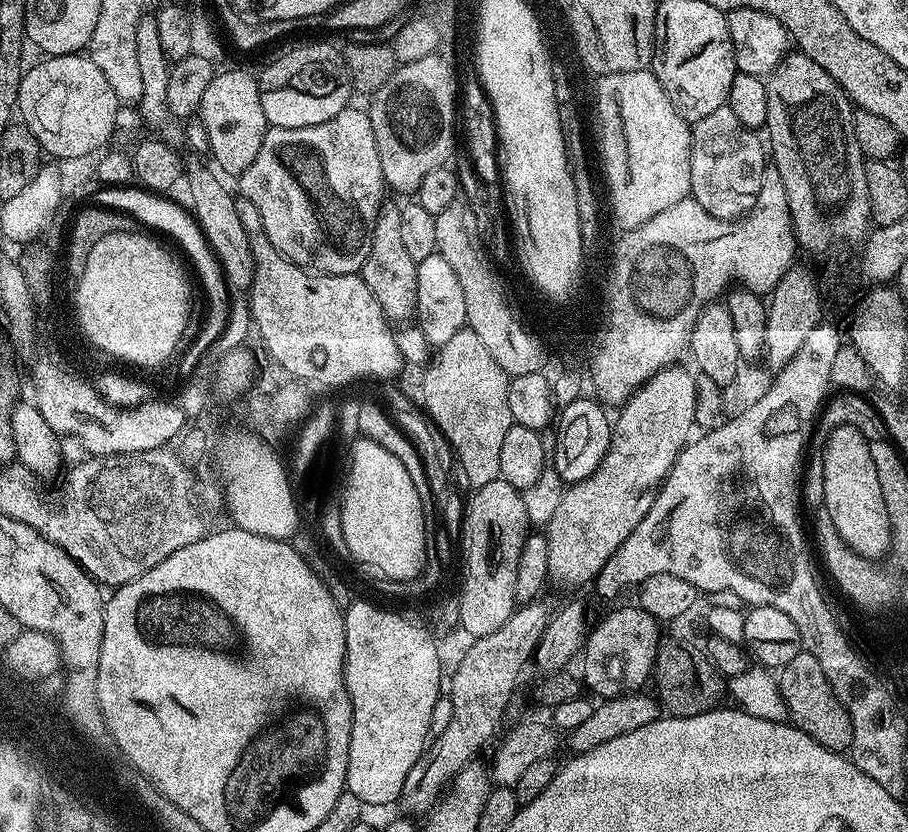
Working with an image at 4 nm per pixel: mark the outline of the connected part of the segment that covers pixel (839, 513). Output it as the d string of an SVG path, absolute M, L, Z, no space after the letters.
M838 426L822 448L825 462L822 507L829 511L830 522L837 528L847 548L871 562L884 560L892 547L892 528L878 480L881 470L875 465L873 445L852 426Z

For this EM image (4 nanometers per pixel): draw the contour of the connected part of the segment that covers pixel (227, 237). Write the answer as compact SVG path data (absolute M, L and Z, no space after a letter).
M195 154L185 155L182 160L182 172L186 177L186 184L188 180L188 196L192 199L190 211L204 231L206 242L212 247L229 289L234 286L246 286L251 289L256 263L254 254L250 250L250 238L246 234L245 227L242 226L241 219L238 218L237 197L234 192L232 196L231 190L223 184L225 181L211 167L208 169L204 164L207 163Z

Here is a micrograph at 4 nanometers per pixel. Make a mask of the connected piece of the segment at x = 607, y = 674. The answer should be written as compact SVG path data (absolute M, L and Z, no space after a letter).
M632 606L614 609L595 628L596 625L587 633L582 649L583 687L593 697L605 700L641 691L647 680L649 683L652 668L656 664L656 647L662 635L661 625L650 614L646 614L646 610Z

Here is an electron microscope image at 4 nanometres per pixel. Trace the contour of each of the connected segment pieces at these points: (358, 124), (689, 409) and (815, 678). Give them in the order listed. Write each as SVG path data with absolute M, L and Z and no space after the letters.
M349 106L343 108L334 118L330 118L318 126L306 126L305 128L269 127L266 138L262 138L262 150L258 150L258 158L254 158L254 162L250 162L250 166L238 178L238 184L240 184L239 195L245 200L254 202L254 210L258 210L258 214L262 218L265 234L270 238L270 242L274 244L277 252L287 258L290 263L321 276L351 276L363 269L366 254L370 254L374 222L380 213L381 204L385 203L386 200L382 162L378 158L378 146L374 142L374 126L370 126L370 118L363 107Z
M680 367L663 368L624 401L619 409L620 417L615 417L611 425L612 438L601 464L586 479L565 487L558 510L546 525L550 546L550 573L555 579L557 576L560 580L570 580L576 584L584 584L587 580L588 583L595 581L596 575L602 570L602 566L606 566L614 550L618 550L618 546L622 546L622 542L626 542L626 538L634 534L634 526L638 526L638 522L646 518L650 506L654 506L660 487L674 466L678 454L690 443L696 423L696 377Z
M801 650L798 654L794 654L791 662L786 662L786 666L779 669L778 679L780 693L786 702L788 720L792 725L810 734L810 738L826 746L826 750L847 753L852 747L854 738L854 730L850 726L850 714L846 714L842 702L838 702L826 674L822 674L822 666L818 666L818 658Z

